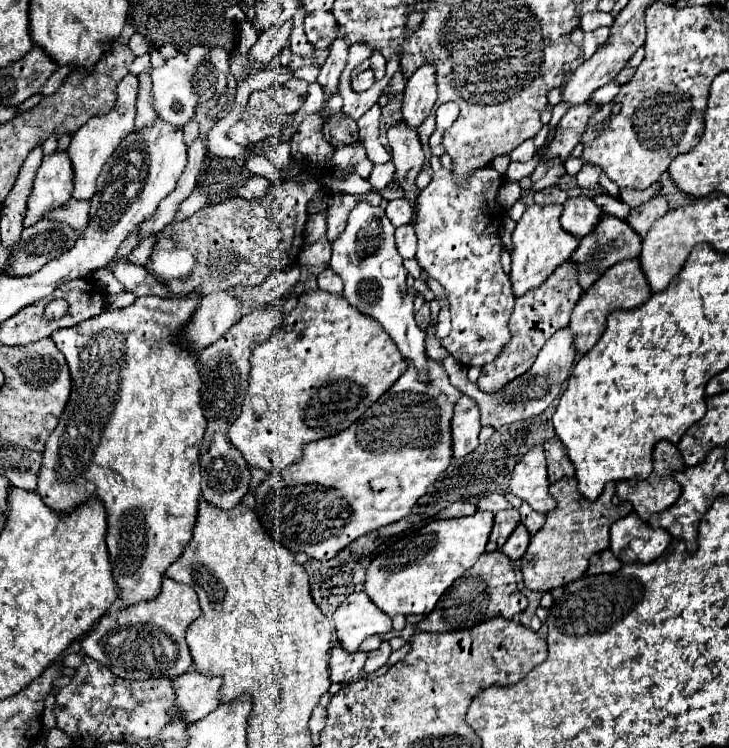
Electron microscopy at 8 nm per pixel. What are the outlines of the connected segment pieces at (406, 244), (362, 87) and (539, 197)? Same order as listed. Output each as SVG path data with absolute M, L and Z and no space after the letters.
M404 225L396 229L396 247L400 249L400 255L406 259L415 258L417 250L417 237L412 225Z
M368 69L368 71L364 71L364 73L360 73L358 77L352 79L352 89L354 89L356 93L362 93L362 91L366 91L372 83L374 83L374 71Z
M548 187L548 189L542 189L534 195L534 201L538 205L550 205L550 203L560 203L562 205L566 199L568 199L566 191L558 189L558 187Z

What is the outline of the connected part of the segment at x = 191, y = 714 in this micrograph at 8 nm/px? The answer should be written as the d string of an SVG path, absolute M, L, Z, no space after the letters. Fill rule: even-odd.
M194 667L174 679L174 691L178 695L176 705L188 723L200 721L220 705L220 685L222 677L204 675Z

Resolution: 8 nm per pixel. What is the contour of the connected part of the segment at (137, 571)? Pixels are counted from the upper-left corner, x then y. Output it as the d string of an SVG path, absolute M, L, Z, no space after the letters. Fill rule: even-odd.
M138 297L130 307L118 309L118 311L104 311L98 317L92 317L88 321L82 321L80 325L68 327L68 329L58 329L56 333L50 335L50 339L56 343L56 347L64 353L68 365L70 365L70 373L72 373L72 395L70 401L60 417L58 427L54 429L54 433L48 437L46 441L46 451L44 451L44 461L42 461L42 469L38 475L38 495L42 497L42 501L54 509L60 515L72 513L74 509L78 509L80 503L86 503L88 499L96 497L102 501L104 509L106 509L106 523L108 523L108 531L106 531L106 547L110 553L110 563L112 563L112 577L120 589L118 597L124 603L124 607L132 607L136 603L148 601L148 599L156 599L160 589L162 589L162 579L164 579L164 571L168 569L170 563L174 563L182 549L186 547L186 543L192 539L192 529L196 525L196 513L198 513L198 499L200 499L200 465L198 465L198 449L206 431L206 419L200 407L200 387L202 387L202 379L200 379L200 369L198 369L198 359L194 353L188 353L184 347L178 345L178 333L180 333L180 325L184 327L190 319L190 315L194 313L194 307L198 305L200 297L186 297L186 299L162 299L162 297Z

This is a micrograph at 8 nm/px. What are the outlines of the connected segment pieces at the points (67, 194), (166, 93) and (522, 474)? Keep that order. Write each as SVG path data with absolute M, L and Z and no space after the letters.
M54 153L50 157L44 157L36 179L32 193L26 201L26 213L24 213L24 227L30 227L38 223L46 211L52 211L60 205L64 205L72 197L72 163L68 153Z
M194 45L188 53L178 53L174 59L168 59L164 67L150 69L152 107L162 121L166 121L170 125L180 125L180 127L184 127L190 121L190 117L194 115L194 107L200 101L200 95L194 95L192 77L196 73L198 65L202 65L206 57L208 57L208 49L204 49L202 45Z
M542 447L532 449L516 465L510 481L510 493L530 503L534 511L548 513L556 507L554 497L548 493L550 481L546 471L546 455Z

